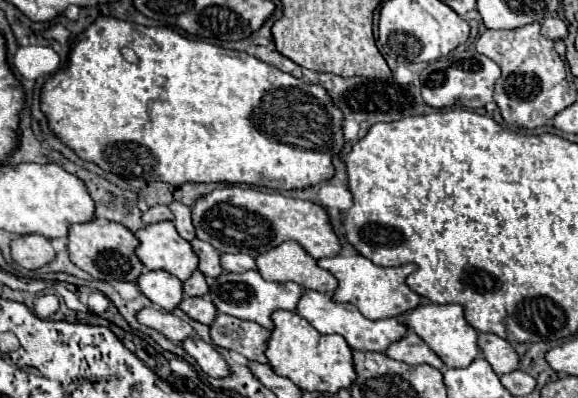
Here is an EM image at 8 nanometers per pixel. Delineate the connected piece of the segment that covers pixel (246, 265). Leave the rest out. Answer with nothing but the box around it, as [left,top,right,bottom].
[219,253,257,273]

